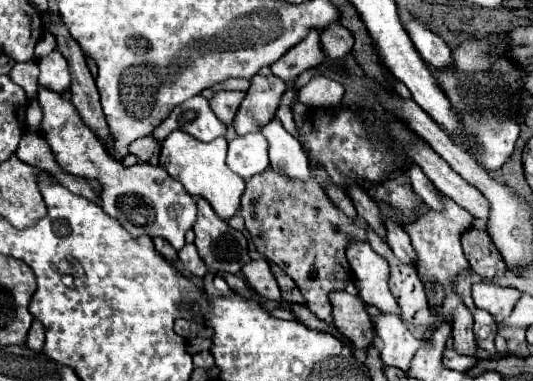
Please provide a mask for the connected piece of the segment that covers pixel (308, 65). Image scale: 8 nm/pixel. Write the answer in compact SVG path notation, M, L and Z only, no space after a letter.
M310 31L306 39L300 41L300 45L294 45L294 49L286 51L270 69L274 75L278 75L282 81L290 83L294 81L300 73L314 69L324 61L324 51L320 47L320 33Z

